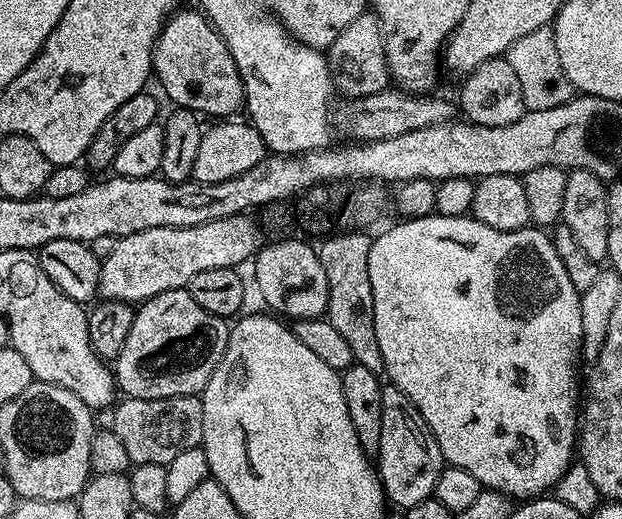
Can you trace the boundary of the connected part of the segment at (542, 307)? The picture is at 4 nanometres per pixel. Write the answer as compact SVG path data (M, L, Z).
M470 215L412 217L398 223L400 225L385 230L379 238L376 236L369 247L369 287L373 287L373 323L377 331L377 347L381 347L386 380L396 385L411 400L413 407L421 411L421 419L425 419L431 434L441 447L444 462L469 471L469 475L473 475L473 479L477 479L483 489L496 489L498 493L512 499L535 499L554 490L561 475L573 464L577 443L577 402L581 397L581 389L575 384L579 381L583 336L579 306L581 294L570 282L565 264L554 249L552 238L539 227L497 231L493 227L485 227L485 223Z

